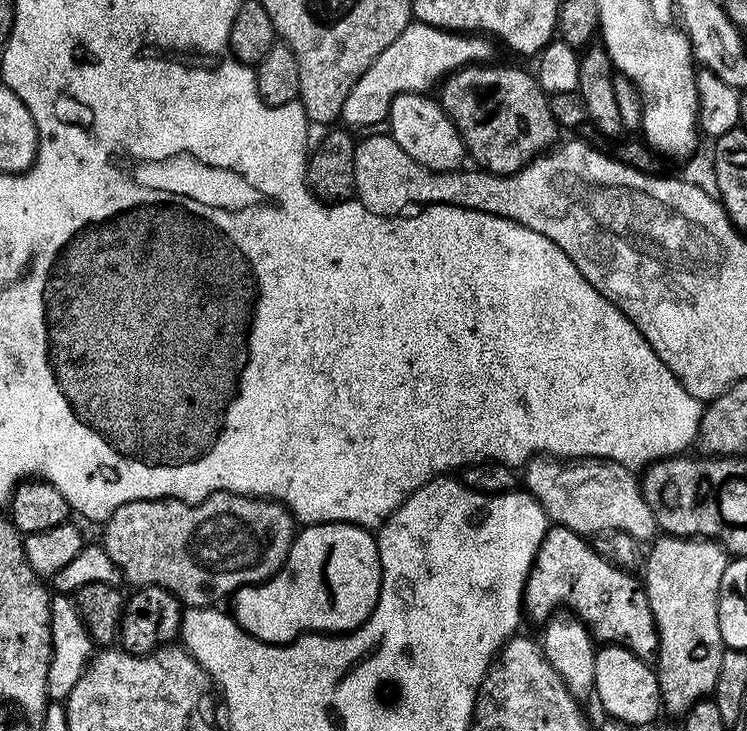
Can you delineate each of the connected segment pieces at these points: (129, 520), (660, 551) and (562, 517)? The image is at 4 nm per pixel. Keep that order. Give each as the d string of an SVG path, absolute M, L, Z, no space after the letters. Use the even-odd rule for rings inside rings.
M212 492L206 499L198 504L187 504L184 500L139 500L138 502L126 502L126 506L118 506L118 510L114 510L114 514L103 525L104 540L102 539L102 547L108 551L112 559L116 561L117 568L120 569L120 575L126 581L129 580L132 586L148 588L153 584L159 588L165 588L175 594L185 605L193 608L207 608L215 605L216 600L231 597L237 588L243 588L246 584L259 584L268 580L271 576L276 575L287 565L288 555L292 549L292 542L298 535L298 524L291 512L284 507L283 504L261 498L258 496L243 496L242 494L234 494L233 492Z
M661 535L659 538L651 541L650 547L647 549L646 559L643 561L644 576L642 575L642 583L644 592L648 595L650 602L650 610L654 614L654 622L658 630L658 638L660 639L660 651L658 653L658 675L660 678L660 703L663 711L677 712L683 714L690 711L698 701L711 697L716 691L716 683L718 682L718 670L722 670L722 654L726 650L722 642L722 630L718 630L718 598L720 597L720 587L722 586L722 574L726 574L726 566L728 565L730 556L724 551L721 544L714 540L706 540L703 538L689 538L687 536L670 536Z
M541 454L533 456L523 472L523 487L539 502L553 525L574 530L585 538L595 538L601 532L625 532L638 541L648 542L657 535L656 519L633 469L613 460L585 458L565 462Z

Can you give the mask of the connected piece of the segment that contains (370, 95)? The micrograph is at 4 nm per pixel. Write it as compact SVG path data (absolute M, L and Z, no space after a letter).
M413 22L374 58L370 70L354 82L354 90L350 90L350 98L346 98L346 106L342 106L340 120L353 129L364 128L367 124L383 125L388 118L388 108L392 100L403 92L429 91L432 83L443 81L459 68L466 68L470 64L488 62L493 59L491 39L480 34L461 34L448 32L445 28L435 28L429 24Z

